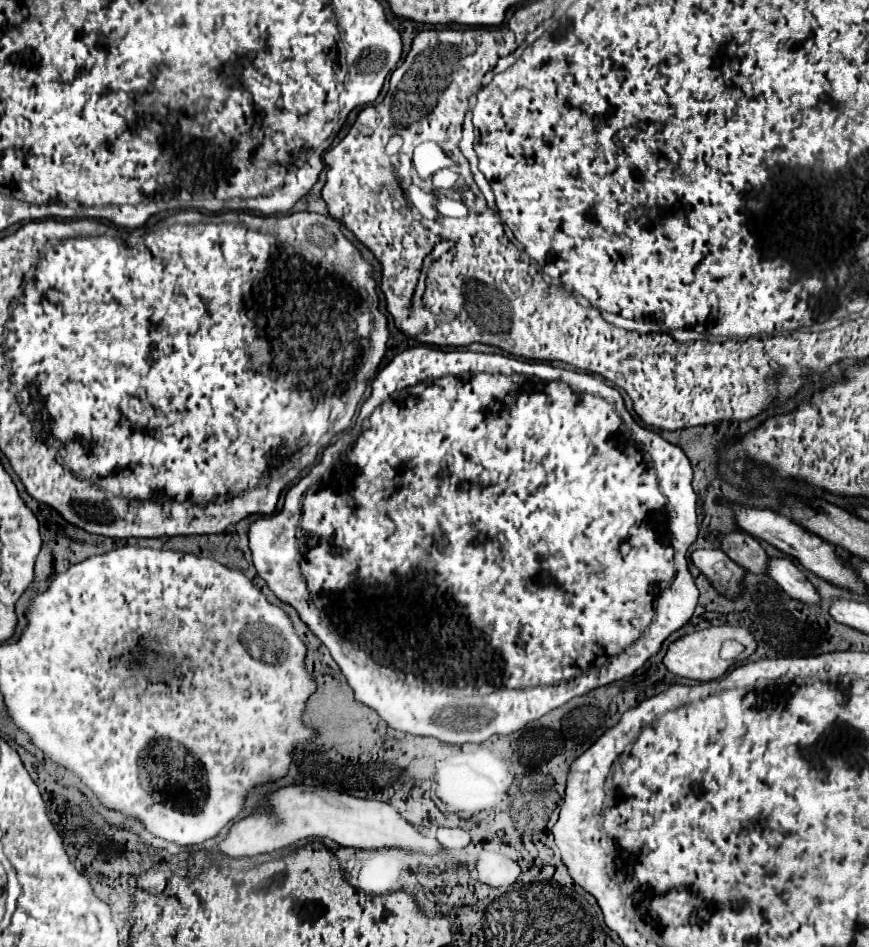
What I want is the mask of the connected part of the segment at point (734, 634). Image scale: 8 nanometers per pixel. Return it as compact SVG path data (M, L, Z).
M722 625L722 627L710 627L710 629L704 629L704 631L694 631L690 635L684 635L680 637L678 641L674 641L666 655L664 655L664 665L670 673L678 675L678 677L684 677L684 679L692 679L692 681L712 681L720 675L726 673L726 669L734 663L734 661L724 661L720 659L720 649L722 649L722 643L726 639L734 639L738 643L744 645L744 651L738 659L746 659L754 649L756 649L756 643L754 643L754 637L748 629L742 629L742 627L728 627L728 625Z

